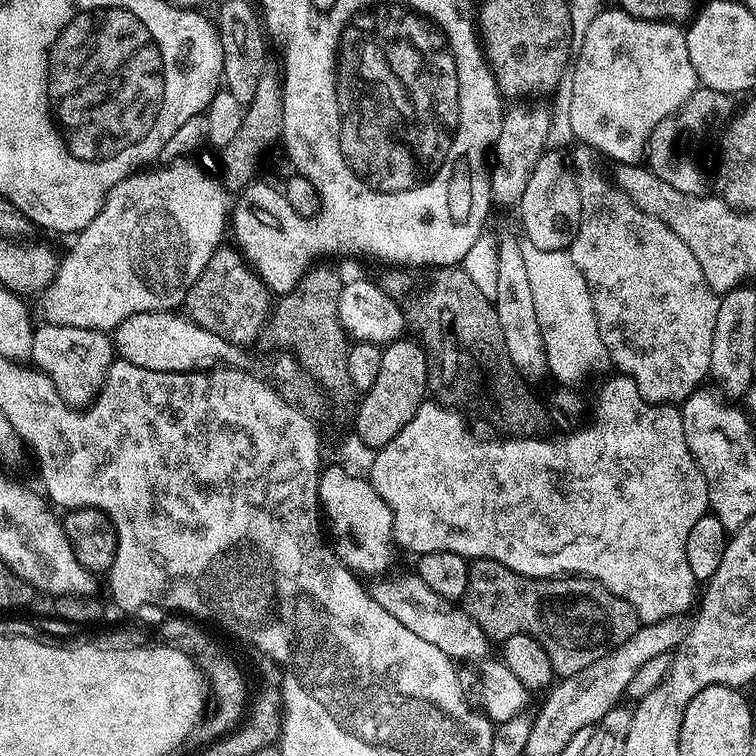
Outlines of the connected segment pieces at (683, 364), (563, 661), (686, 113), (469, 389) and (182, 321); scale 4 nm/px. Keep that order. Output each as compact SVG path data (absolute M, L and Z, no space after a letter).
M583 142L575 146L570 167L576 174L582 198L582 218L570 251L574 266L586 278L598 318L598 334L602 334L611 367L616 367L619 375L630 377L634 386L638 386L638 394L651 404L683 405L709 375L710 346L714 342L720 296L706 282L706 274L702 274L702 266L698 266L690 246L670 226L643 213L607 175L604 177L592 161L593 149Z
M483 558L473 559L469 563L462 607L488 635L489 641L503 642L514 634L526 634L537 640L542 650L546 650L546 658L550 658L553 673L560 678L586 670L590 662L598 662L598 658L602 658L613 648L622 646L622 642L626 642L626 638L630 638L642 626L642 621L630 602L618 598L613 592L606 590L606 586L588 576L527 576L510 570L510 566L502 566L502 562Z
M700 86L690 94L688 101L676 111L675 116L662 118L648 139L646 164L651 172L658 174L662 182L670 182L674 190L682 190L682 194L709 195L710 176L704 173L700 165L700 147L708 136L708 124L727 121L733 115L732 100L729 93Z
M392 266L378 277L380 288L396 303L404 315L404 323L409 333L418 337L424 348L428 363L428 391L431 399L445 408L463 409L463 404L473 408L488 424L497 428L504 438L531 440L545 435L548 428L548 412L544 404L531 392L530 384L520 376L510 360L503 337L499 316L493 301L488 300L477 283L470 278L462 266L451 268L424 268L423 270L405 270Z
M173 310L130 314L130 318L123 320L114 330L114 352L119 359L134 362L134 366L142 366L148 370L187 372L235 361L232 359L238 348L218 334L198 326L187 315Z

